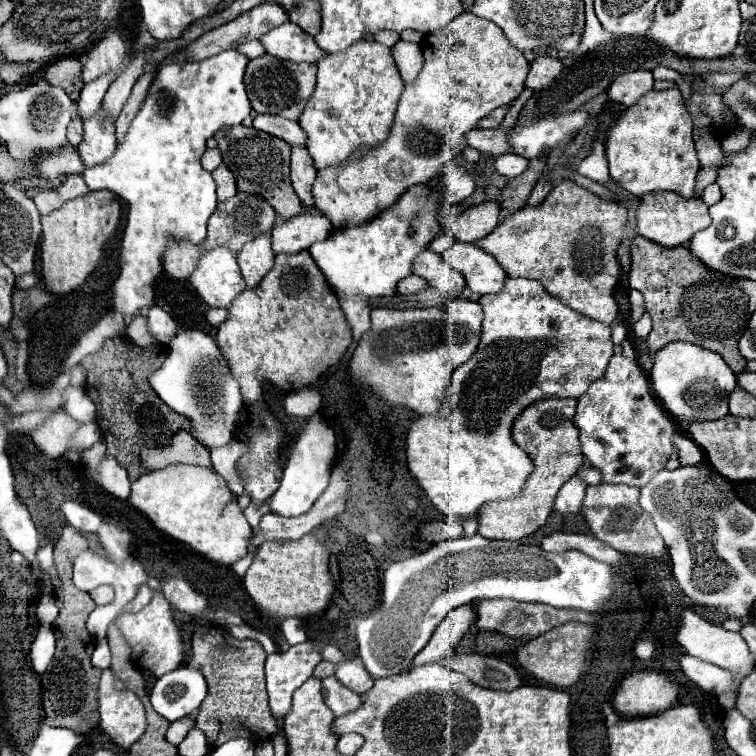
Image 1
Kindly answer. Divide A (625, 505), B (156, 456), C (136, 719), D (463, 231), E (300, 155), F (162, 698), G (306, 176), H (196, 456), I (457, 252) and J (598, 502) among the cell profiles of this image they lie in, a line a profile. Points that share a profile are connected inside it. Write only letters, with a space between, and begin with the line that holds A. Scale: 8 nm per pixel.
A J
B H
C
D
E G
F
I

